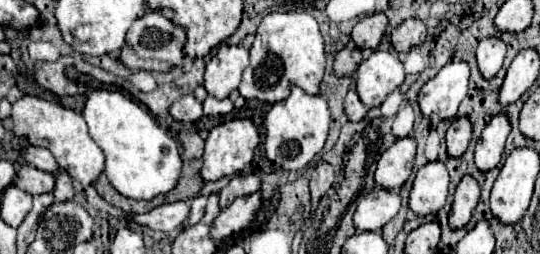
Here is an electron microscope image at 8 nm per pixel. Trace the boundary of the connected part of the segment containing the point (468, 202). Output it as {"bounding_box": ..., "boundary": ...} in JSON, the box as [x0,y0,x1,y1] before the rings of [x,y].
{"bounding_box":[449,177,479,229],"boundary":[[[463,177],[461,183],[455,189],[453,195],[453,205],[451,205],[451,213],[449,213],[449,227],[451,229],[461,229],[469,223],[473,209],[477,207],[479,201],[479,183],[475,177]]]}

